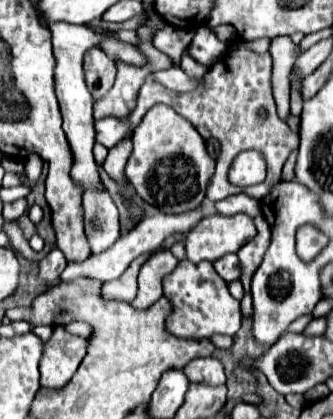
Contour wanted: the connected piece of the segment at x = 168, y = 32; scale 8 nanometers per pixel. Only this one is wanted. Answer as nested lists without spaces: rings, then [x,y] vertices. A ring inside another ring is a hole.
[[[163,27],[161,31],[155,33],[153,37],[153,45],[163,51],[165,55],[169,55],[169,59],[173,61],[173,67],[179,67],[179,61],[181,61],[181,55],[183,51],[187,49],[187,45],[191,43],[195,31],[191,29],[179,29],[179,27]]]

